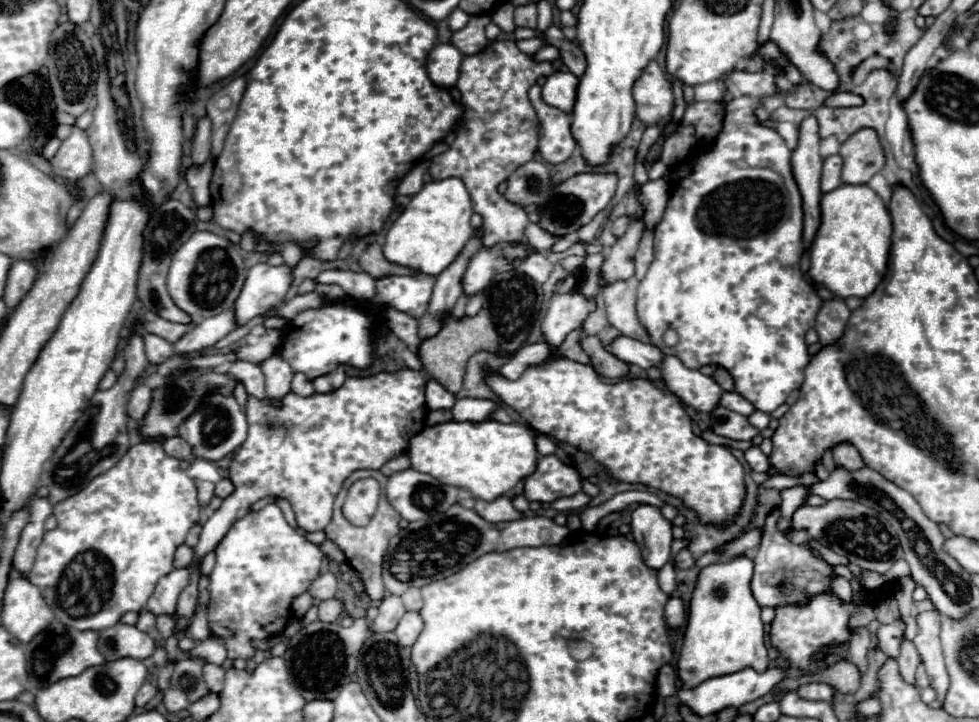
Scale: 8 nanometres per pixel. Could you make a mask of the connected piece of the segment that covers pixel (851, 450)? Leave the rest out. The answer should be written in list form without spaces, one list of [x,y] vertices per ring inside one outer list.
[[[840,443],[832,449],[832,455],[834,455],[834,463],[836,467],[842,467],[846,471],[858,471],[864,467],[864,461],[858,453],[858,449],[850,443]]]

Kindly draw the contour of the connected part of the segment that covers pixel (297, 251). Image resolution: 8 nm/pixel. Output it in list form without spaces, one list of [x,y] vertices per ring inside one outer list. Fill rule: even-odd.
[[[288,243],[288,245],[282,249],[282,257],[284,257],[284,263],[286,263],[288,267],[292,267],[292,265],[296,265],[296,263],[302,259],[302,249],[296,247],[296,245],[292,245],[292,243]]]

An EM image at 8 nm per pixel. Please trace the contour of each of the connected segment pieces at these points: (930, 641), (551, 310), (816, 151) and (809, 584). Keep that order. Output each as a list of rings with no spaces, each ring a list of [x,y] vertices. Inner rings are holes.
[[[936,611],[922,613],[918,617],[918,635],[914,639],[914,645],[930,675],[930,685],[936,689],[938,699],[942,701],[942,695],[946,693],[946,687],[950,681],[948,681],[946,667],[944,667],[938,633],[940,633],[940,615]]]
[[[570,275],[562,279],[558,285],[558,293],[554,293],[550,299],[542,331],[552,349],[556,349],[564,341],[566,333],[578,329],[588,313],[596,309],[594,301],[588,301],[578,293],[578,281],[580,275]]]
[[[810,115],[802,121],[798,145],[792,151],[792,175],[802,195],[806,247],[810,247],[814,231],[818,229],[818,195],[822,195],[820,171],[822,171],[822,157],[820,157],[818,121],[814,115]]]
[[[774,507],[762,527],[762,541],[760,549],[754,557],[754,575],[750,581],[750,589],[758,605],[780,607],[786,603],[804,603],[806,597],[816,595],[818,591],[826,591],[830,587],[832,569],[818,557],[812,555],[802,545],[792,545],[786,535],[778,529],[780,507]]]

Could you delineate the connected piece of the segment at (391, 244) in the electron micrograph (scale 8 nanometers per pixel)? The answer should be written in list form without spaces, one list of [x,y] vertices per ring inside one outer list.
[[[460,179],[432,181],[412,197],[402,215],[392,223],[386,233],[384,257],[390,263],[410,267],[426,275],[442,273],[462,251],[466,241],[472,237],[472,205],[468,191]]]

